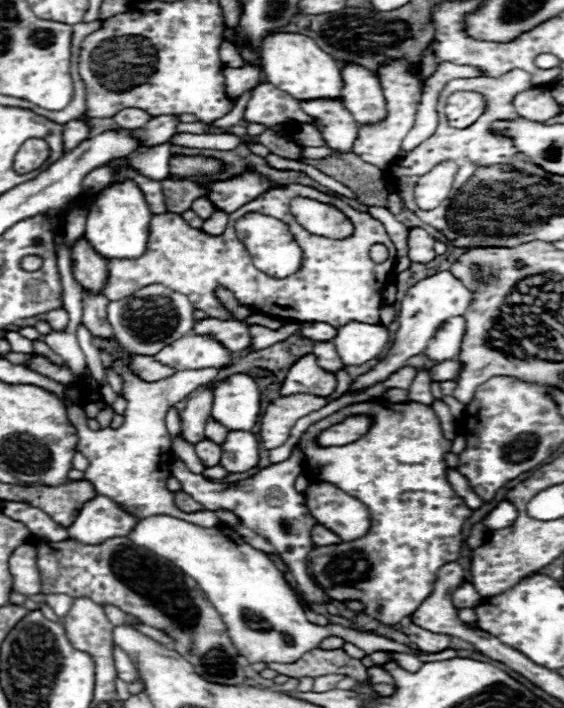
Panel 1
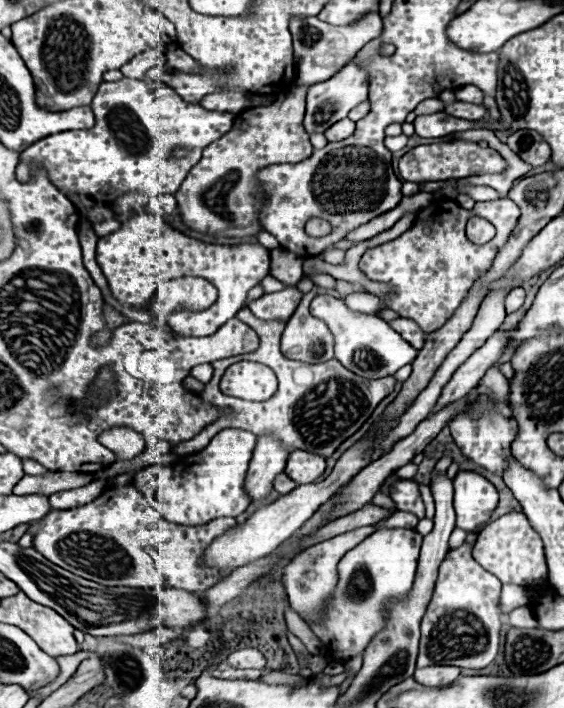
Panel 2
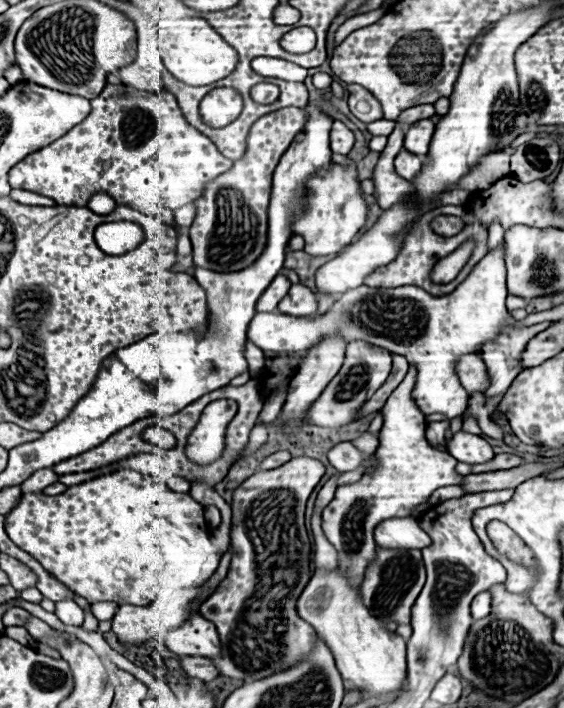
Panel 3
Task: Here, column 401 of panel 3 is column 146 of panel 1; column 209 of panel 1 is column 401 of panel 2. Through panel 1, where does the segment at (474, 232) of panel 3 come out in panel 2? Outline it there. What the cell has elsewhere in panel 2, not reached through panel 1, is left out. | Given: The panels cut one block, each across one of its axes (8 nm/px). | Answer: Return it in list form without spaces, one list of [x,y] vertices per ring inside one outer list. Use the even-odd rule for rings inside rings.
[[[436,198],[416,214],[414,226],[402,236],[366,250],[360,260],[360,270],[374,282],[394,286],[394,292],[384,298],[386,308],[398,312],[402,318],[414,320],[426,334],[434,332],[442,328],[442,324],[460,306],[472,282],[492,266],[494,256],[514,230],[518,216],[518,206],[508,198],[476,202],[472,210],[460,208],[454,200]],[[470,216],[480,216],[492,222],[496,226],[496,236],[482,246],[466,240],[464,228]]]

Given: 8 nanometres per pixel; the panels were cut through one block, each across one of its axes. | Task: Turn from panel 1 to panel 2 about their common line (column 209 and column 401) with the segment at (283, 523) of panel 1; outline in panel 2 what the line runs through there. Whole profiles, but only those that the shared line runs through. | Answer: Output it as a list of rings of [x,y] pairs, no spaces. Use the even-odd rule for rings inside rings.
[[[398,480],[390,486],[390,496],[396,502],[398,510],[412,512],[418,518],[424,518],[424,504],[418,490],[418,484],[414,480]]]

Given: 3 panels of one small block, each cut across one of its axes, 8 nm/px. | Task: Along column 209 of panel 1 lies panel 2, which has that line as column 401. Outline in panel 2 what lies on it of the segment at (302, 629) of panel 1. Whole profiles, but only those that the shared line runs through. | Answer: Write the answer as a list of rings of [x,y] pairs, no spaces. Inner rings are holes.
[[[382,528],[352,548],[338,564],[338,586],[332,606],[322,624],[314,624],[314,634],[328,650],[350,660],[364,652],[376,632],[384,628],[384,604],[388,600],[404,600],[412,588],[422,536],[408,528]]]

